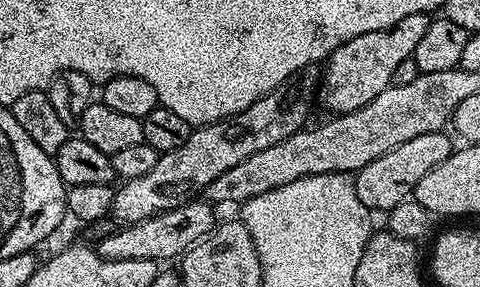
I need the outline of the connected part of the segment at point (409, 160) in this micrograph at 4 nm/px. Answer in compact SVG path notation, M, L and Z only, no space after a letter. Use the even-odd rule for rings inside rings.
M443 130L425 132L425 136L416 136L414 140L393 148L393 152L385 152L385 156L377 156L377 160L365 164L365 168L354 175L361 204L365 204L365 208L372 212L386 212L408 201L414 195L417 184L421 184L421 179L428 172L433 172L433 168L437 168L437 164L444 162L453 152L452 135L448 134Z

